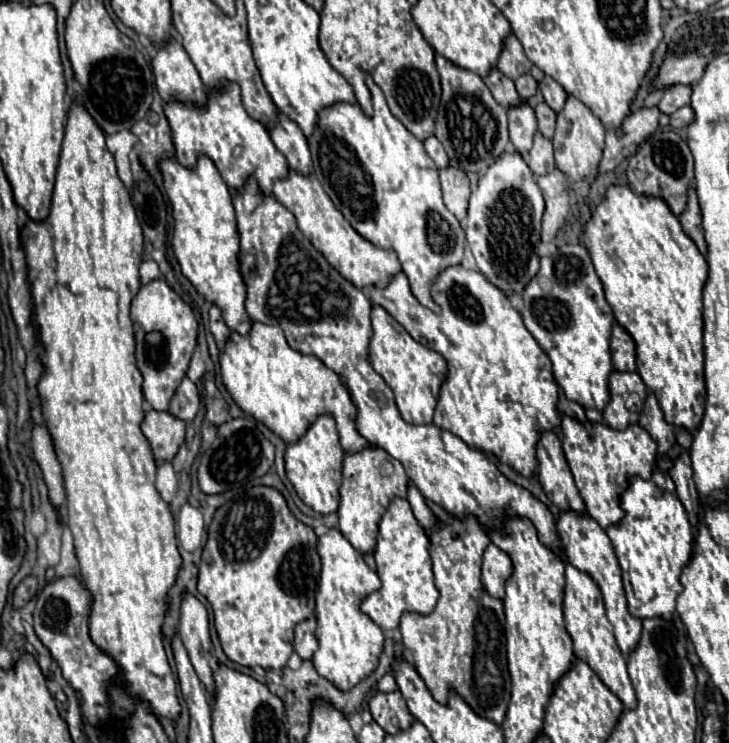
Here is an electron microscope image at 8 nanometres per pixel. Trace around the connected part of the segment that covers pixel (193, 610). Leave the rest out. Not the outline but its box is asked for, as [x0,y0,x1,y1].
[178,591,214,693]

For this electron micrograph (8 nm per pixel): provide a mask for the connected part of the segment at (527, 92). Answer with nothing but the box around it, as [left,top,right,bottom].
[514,75,538,99]

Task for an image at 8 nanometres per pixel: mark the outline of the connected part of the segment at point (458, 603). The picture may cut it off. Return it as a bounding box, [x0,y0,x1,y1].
[402,517,510,725]

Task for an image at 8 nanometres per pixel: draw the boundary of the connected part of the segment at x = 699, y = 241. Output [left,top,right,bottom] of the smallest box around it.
[680,189,706,255]

